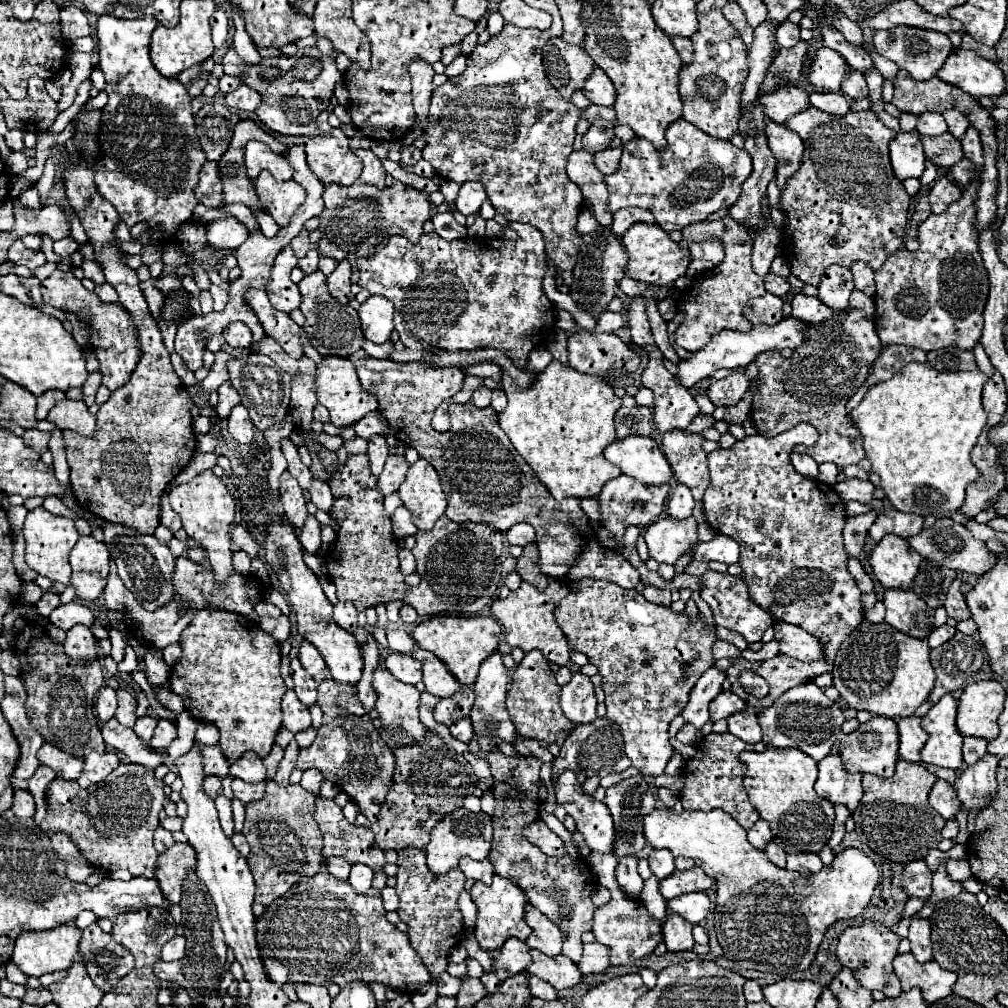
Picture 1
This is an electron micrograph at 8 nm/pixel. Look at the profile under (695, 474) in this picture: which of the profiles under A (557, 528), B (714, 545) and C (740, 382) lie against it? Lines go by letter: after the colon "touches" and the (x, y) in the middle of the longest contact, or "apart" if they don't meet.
A: apart
B: apart
C: apart

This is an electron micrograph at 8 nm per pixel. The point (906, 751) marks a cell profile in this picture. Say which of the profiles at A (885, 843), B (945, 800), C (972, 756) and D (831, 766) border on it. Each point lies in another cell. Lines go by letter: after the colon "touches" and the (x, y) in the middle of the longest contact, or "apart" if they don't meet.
A: touches (909, 760)
B: apart
C: apart
D: apart

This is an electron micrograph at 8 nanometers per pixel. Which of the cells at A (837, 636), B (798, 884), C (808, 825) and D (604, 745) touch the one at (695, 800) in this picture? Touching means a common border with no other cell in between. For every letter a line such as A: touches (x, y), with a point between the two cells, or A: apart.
A: touches (740, 738)
B: touches (723, 810)
C: touches (743, 783)
D: apart

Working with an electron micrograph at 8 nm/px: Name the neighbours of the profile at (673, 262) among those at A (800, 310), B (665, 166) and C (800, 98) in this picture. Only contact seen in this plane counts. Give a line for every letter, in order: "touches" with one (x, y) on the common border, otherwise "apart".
A: apart
B: touches (663, 228)
C: apart

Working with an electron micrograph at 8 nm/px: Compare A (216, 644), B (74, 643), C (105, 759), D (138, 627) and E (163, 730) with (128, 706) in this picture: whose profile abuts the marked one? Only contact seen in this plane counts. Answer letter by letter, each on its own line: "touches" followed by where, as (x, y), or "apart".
A: apart
B: apart
C: apart
D: apart
E: apart

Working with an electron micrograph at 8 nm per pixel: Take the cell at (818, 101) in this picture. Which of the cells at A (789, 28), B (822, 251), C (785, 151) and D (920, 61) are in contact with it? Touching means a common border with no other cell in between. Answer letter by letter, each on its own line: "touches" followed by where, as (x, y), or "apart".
A: apart
B: touches (828, 112)
C: apart
D: apart

